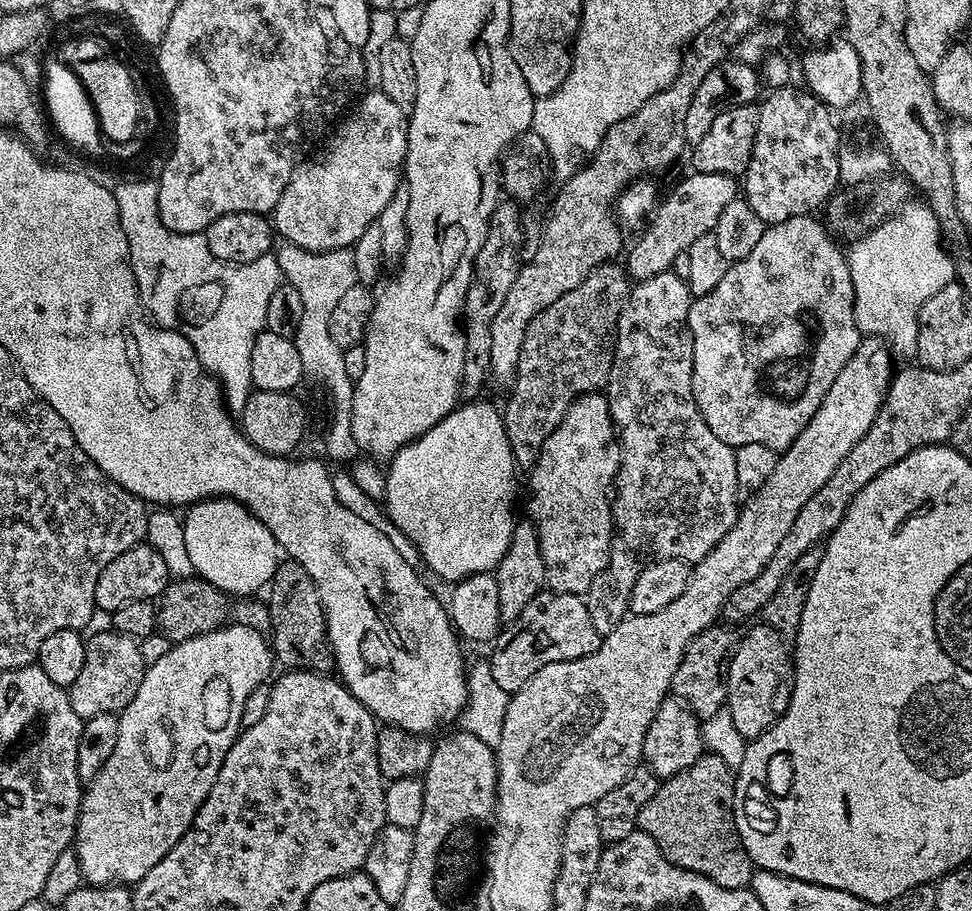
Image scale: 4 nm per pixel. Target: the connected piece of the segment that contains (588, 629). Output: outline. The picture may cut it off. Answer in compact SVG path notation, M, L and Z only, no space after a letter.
M542 590L491 645L490 663L494 679L506 692L514 693L531 676L538 674L542 666L550 666L550 662L566 662L594 654L601 639L601 632L594 630L594 622L590 622L590 610L584 596Z

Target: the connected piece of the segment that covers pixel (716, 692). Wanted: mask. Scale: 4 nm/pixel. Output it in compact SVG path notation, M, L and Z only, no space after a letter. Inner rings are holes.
M713 626L702 630L702 634L698 634L692 639L672 679L671 695L688 707L699 721L710 718L710 714L718 714L718 710L725 707L728 702L728 675L730 674L730 662L734 658L734 650L738 643L738 636L730 629L720 627Z

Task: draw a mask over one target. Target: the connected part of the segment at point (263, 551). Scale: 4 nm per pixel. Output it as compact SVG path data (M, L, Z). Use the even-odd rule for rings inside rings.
M213 498L199 500L183 513L186 551L190 553L193 573L199 579L221 588L229 597L252 596L259 588L271 585L282 552L274 534L236 500Z

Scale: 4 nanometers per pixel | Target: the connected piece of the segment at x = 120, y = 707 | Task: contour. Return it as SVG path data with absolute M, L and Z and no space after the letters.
M107 631L87 637L84 646L86 662L82 662L82 671L78 673L78 678L74 678L72 687L67 689L70 706L74 706L74 714L78 714L83 721L98 714L123 712L134 694L138 694L138 686L142 686L146 665L139 643L131 640L129 636L123 636L121 632Z

